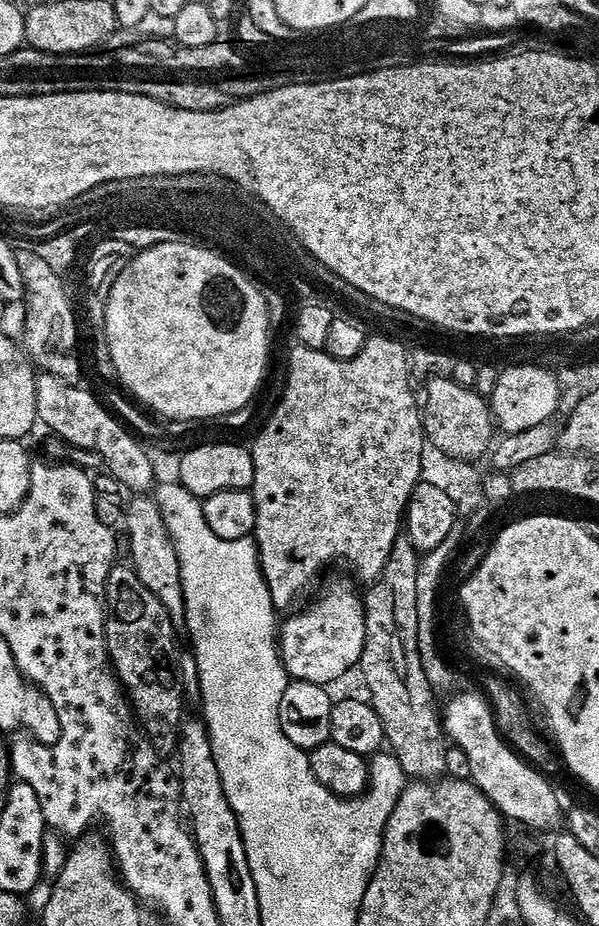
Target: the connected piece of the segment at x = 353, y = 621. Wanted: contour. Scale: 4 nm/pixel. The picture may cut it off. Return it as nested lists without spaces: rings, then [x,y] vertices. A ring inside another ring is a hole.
[[[338,577],[325,586],[317,604],[283,621],[278,632],[280,658],[292,680],[332,686],[359,665],[366,646],[366,618],[361,593],[356,593],[357,585],[349,580]]]

